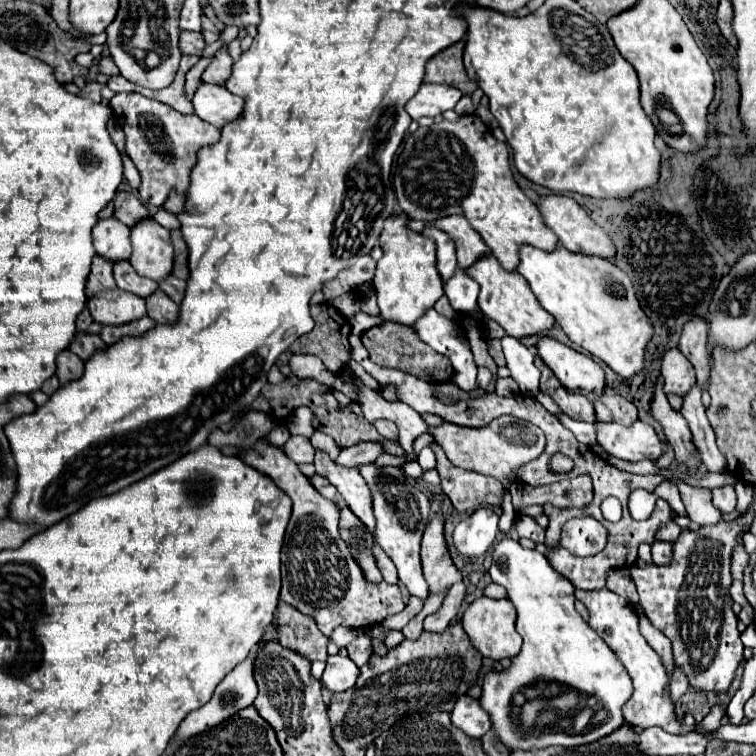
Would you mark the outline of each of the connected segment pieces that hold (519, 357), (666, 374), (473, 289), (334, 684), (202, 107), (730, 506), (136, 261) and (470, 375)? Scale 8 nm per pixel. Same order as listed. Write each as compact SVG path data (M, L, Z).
M504 335L502 337L502 349L508 361L508 369L512 373L512 379L518 383L520 391L524 395L532 395L536 397L538 393L538 379L540 379L540 371L534 365L534 353L524 347L518 339Z
M668 349L662 357L664 391L684 395L696 381L692 363L678 349Z
M462 269L454 273L450 283L444 283L444 293L450 299L452 309L462 315L462 313L474 313L478 311L478 283L470 279L468 275L462 275Z
M328 657L326 659L326 669L322 675L322 683L332 691L332 693L340 693L346 691L350 687L354 687L358 679L358 667L354 665L352 659L348 657Z
M202 83L198 87L192 103L194 103L194 113L218 129L236 119L244 107L242 97L232 95L226 87L210 83Z
M724 485L724 487L716 487L712 491L712 503L716 509L720 509L722 513L732 513L736 507L736 493L732 485Z
M144 217L130 227L130 241L130 265L140 275L158 281L172 271L174 249L170 243L170 231L158 225L152 217Z
M430 309L422 319L418 319L418 323L414 323L414 329L434 351L450 359L454 369L453 381L462 391L477 389L478 368L472 357L470 343L450 319Z

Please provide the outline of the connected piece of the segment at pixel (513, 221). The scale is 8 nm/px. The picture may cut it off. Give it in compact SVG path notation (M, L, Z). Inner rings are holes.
M462 115L458 121L440 121L432 127L418 127L412 135L406 137L400 155L396 159L394 169L394 191L398 205L410 219L438 219L452 213L466 215L468 223L474 231L480 233L492 255L502 263L504 269L514 271L518 267L518 247L528 243L538 249L554 249L558 245L558 237L544 225L534 203L524 195L518 183L512 177L508 149L504 143L498 143L490 129L480 121L478 115Z

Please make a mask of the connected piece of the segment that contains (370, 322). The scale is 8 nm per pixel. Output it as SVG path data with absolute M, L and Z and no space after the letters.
M356 313L352 319L350 319L350 325L352 325L352 333L354 335L362 335L364 331L368 331L370 327L374 325L380 325L382 319L380 317L372 317L372 315L366 315L366 313Z

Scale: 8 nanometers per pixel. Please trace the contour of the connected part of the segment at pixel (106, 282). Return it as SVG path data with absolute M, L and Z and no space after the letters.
M94 255L92 271L86 283L86 297L92 297L94 293L102 289L110 289L110 287L116 287L114 277L112 277L112 261L104 259L102 255Z

